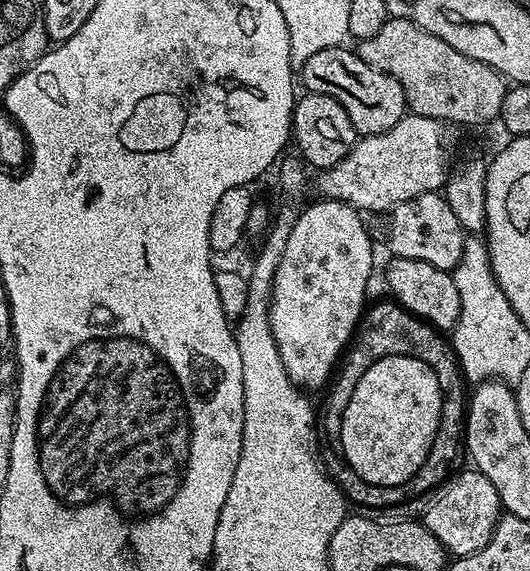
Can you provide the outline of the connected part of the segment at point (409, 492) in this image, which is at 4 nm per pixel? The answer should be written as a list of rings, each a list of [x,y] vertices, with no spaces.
[[[395,300],[380,301],[369,308],[360,318],[359,326],[354,334],[354,340],[342,354],[338,372],[327,390],[328,398],[324,401],[324,429],[332,436],[339,438],[342,431],[342,415],[346,411],[346,403],[350,403],[352,389],[358,387],[358,379],[378,363],[378,359],[386,359],[394,355],[406,355],[410,359],[418,359],[434,371],[440,384],[440,398],[443,399],[438,419],[438,431],[434,431],[433,450],[448,449],[441,457],[435,452],[426,455],[426,463],[418,467],[418,471],[409,481],[401,485],[368,485],[364,493],[351,494],[350,501],[356,505],[373,505],[376,509],[384,509],[387,505],[400,505],[411,497],[420,497],[423,493],[431,494],[440,488],[446,480],[443,465],[452,465],[456,456],[462,453],[462,442],[466,437],[466,382],[456,361],[456,352],[446,340],[445,334],[439,329],[433,329],[423,317],[416,317],[409,309]]]

